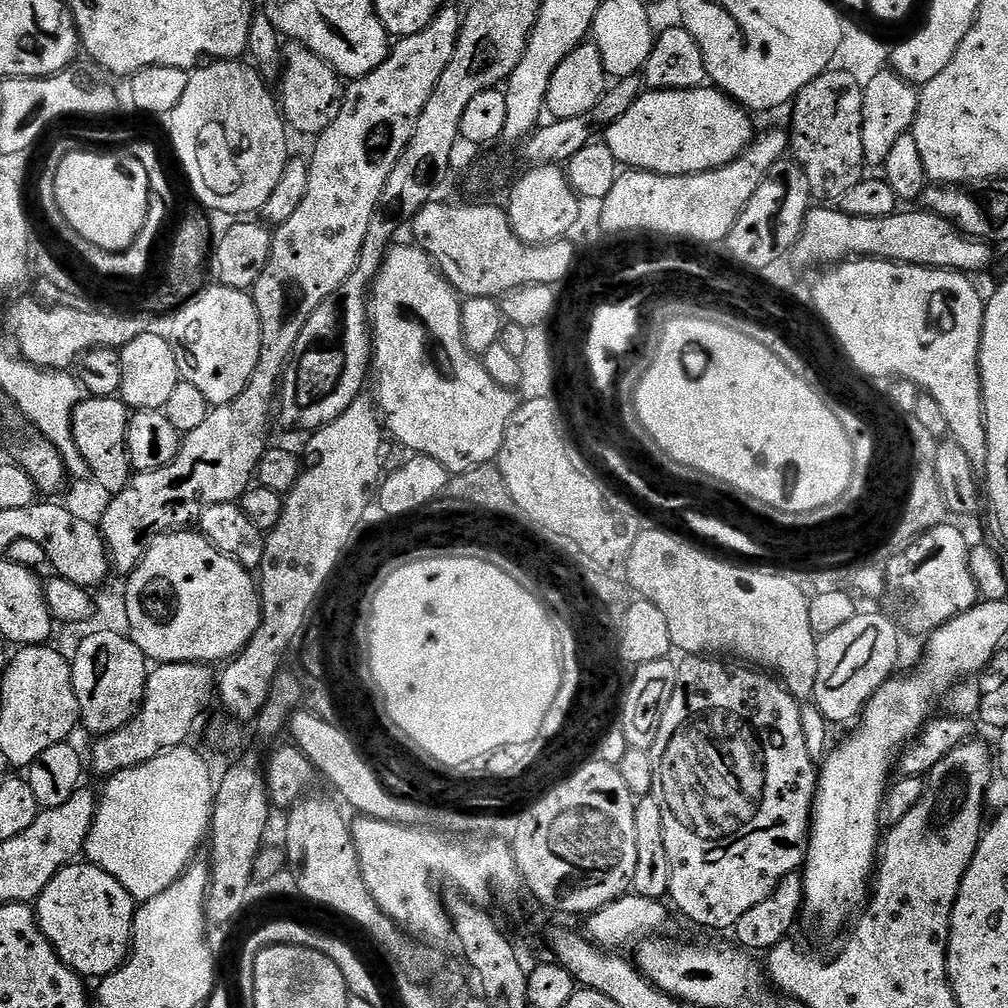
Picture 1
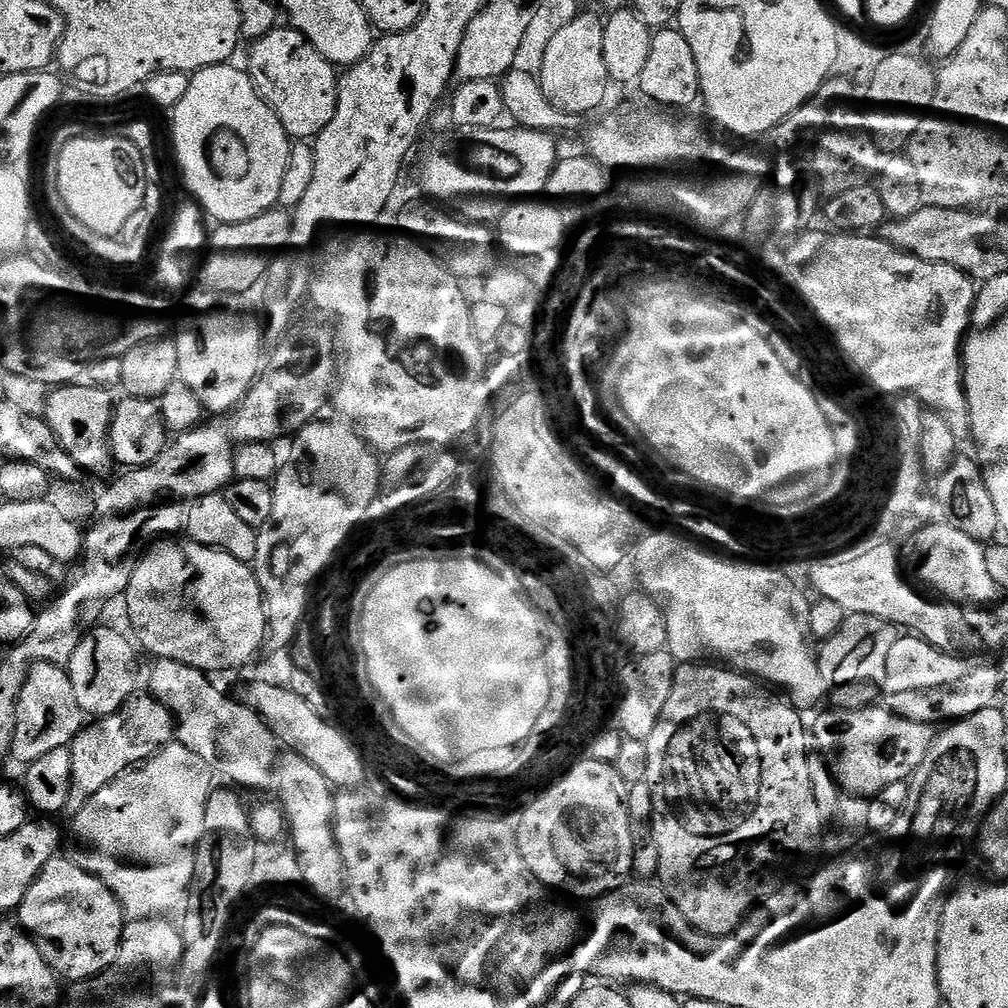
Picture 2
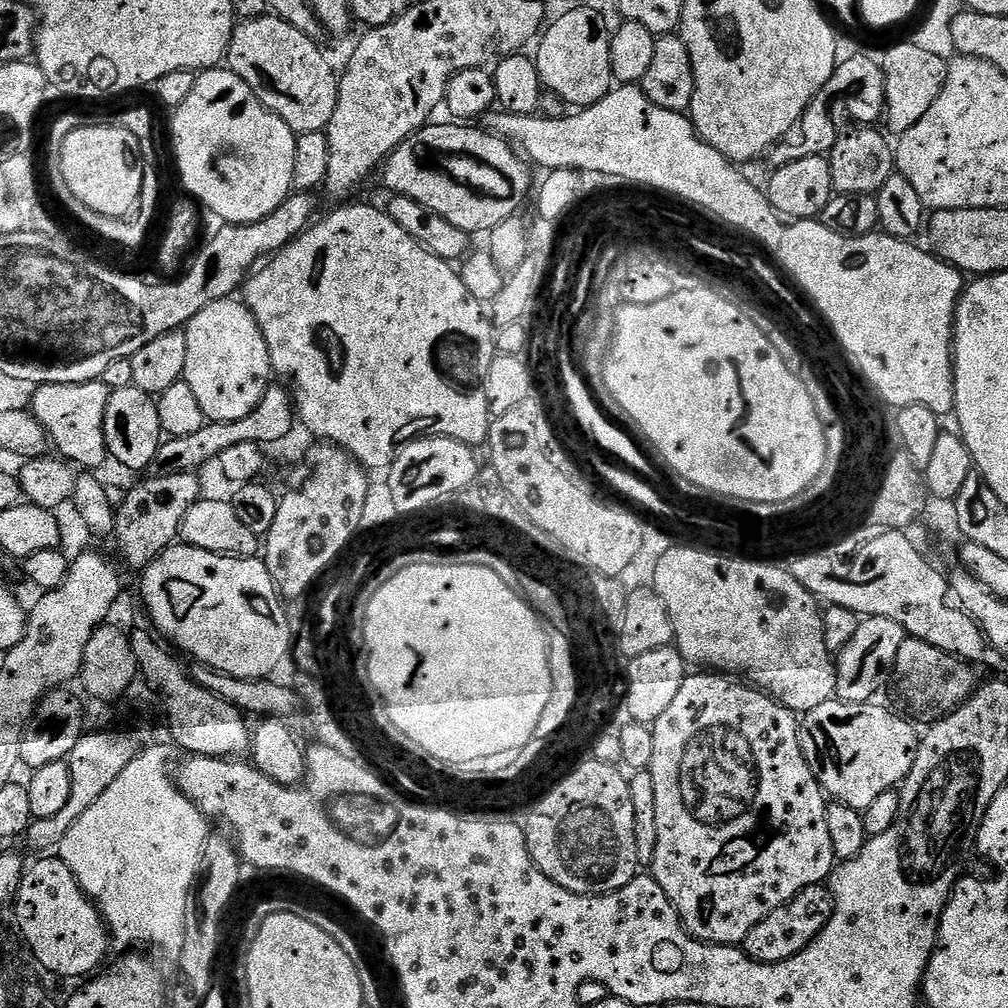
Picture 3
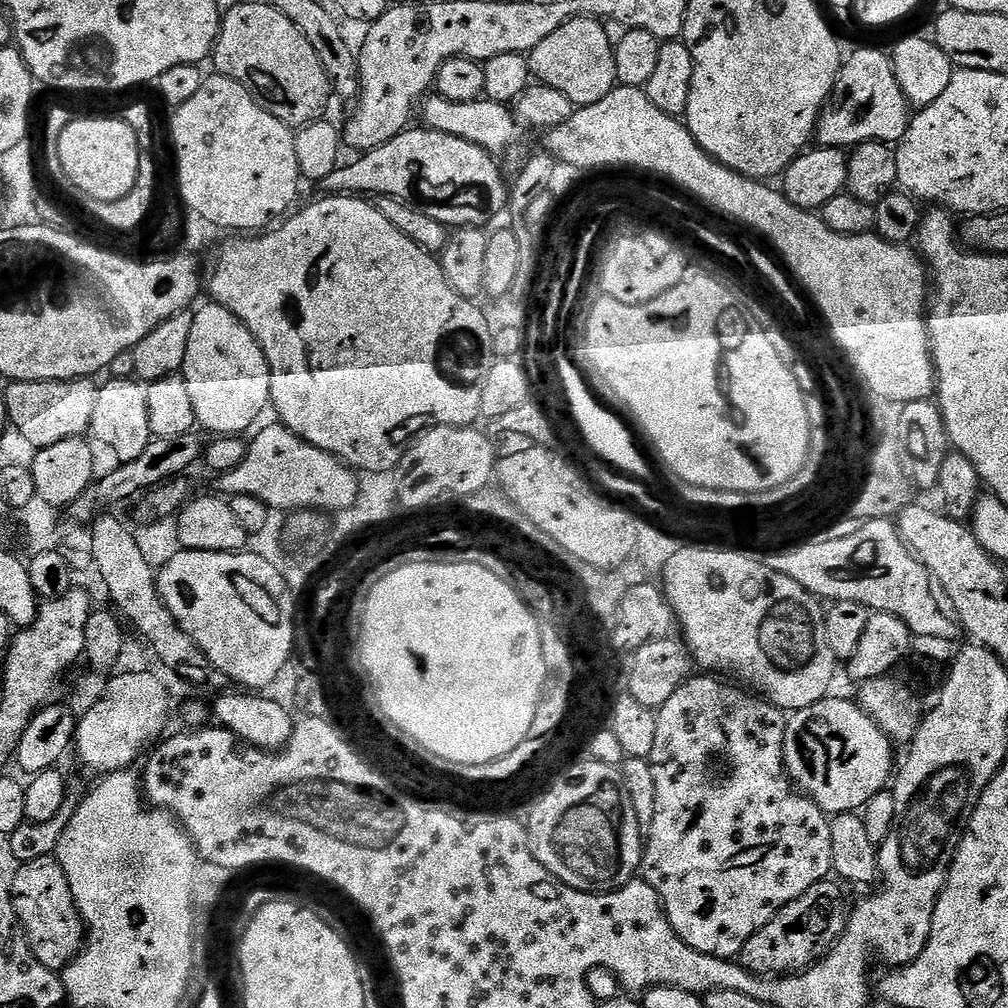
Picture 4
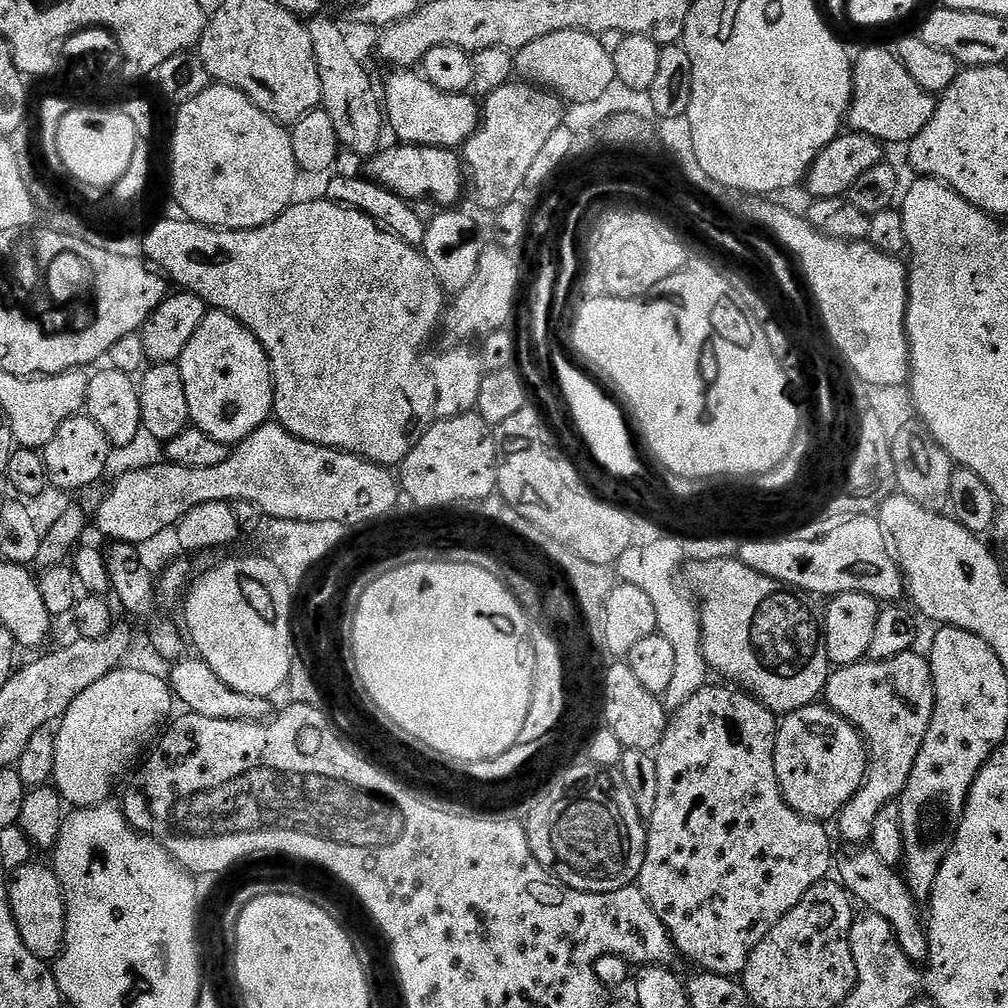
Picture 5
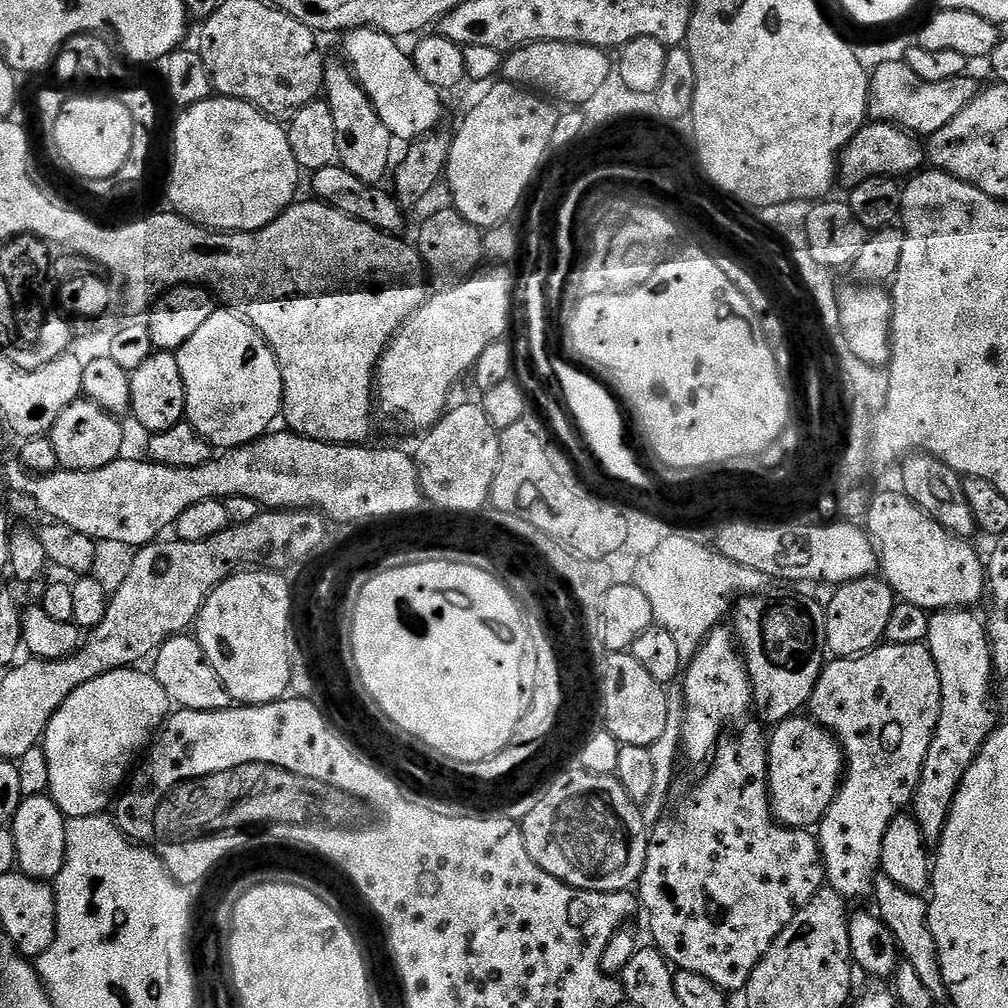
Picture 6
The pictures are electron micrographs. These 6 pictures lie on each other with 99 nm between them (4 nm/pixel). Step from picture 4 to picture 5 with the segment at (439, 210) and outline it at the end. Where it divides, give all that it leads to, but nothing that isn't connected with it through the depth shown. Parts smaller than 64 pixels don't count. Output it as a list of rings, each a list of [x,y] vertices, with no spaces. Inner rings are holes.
[[[397,143],[396,148],[381,147],[375,156],[367,161],[367,175],[377,180],[382,186],[386,186],[394,194],[409,202],[416,200],[433,200],[436,206],[456,206],[460,195],[466,192],[466,168],[461,157],[451,148],[431,148],[430,146],[418,146],[417,144]]]

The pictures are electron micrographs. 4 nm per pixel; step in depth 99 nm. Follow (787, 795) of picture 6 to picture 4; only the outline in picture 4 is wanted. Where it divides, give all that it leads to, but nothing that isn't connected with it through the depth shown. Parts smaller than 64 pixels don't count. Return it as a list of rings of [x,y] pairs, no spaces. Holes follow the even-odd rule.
[[[825,698],[814,702],[814,706],[806,706],[802,710],[791,713],[787,717],[784,725],[784,765],[788,771],[788,777],[792,779],[799,791],[805,796],[809,796],[811,800],[817,804],[822,811],[829,817],[837,816],[843,812],[859,813],[864,805],[870,802],[870,798],[874,798],[874,794],[885,791],[889,787],[890,781],[894,776],[894,764],[892,768],[892,748],[894,749],[893,741],[888,739],[888,735],[874,723],[870,717],[864,713],[863,708],[855,699],[852,700],[832,700],[833,698]]]

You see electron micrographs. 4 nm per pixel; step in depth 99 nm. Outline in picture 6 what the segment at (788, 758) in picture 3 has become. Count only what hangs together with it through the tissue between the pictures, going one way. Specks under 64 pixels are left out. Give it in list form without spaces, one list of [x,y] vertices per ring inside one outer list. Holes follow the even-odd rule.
[[[748,722],[739,729],[740,736],[733,740],[725,739],[717,747],[710,763],[707,765],[708,773],[696,784],[696,789],[692,792],[692,801],[681,810],[680,816],[665,818],[657,822],[651,829],[650,839],[648,841],[648,853],[644,869],[638,881],[638,900],[648,911],[648,928],[652,931],[651,943],[660,949],[660,953],[668,959],[669,965],[675,966],[681,972],[693,972],[702,974],[714,986],[729,994],[739,993],[746,985],[754,966],[762,962],[766,950],[790,926],[790,922],[818,894],[820,888],[825,887],[826,877],[824,874],[824,859],[820,853],[820,841],[807,828],[785,828],[781,826],[776,817],[772,815],[772,800],[768,797],[768,742],[769,737],[758,725]]]

